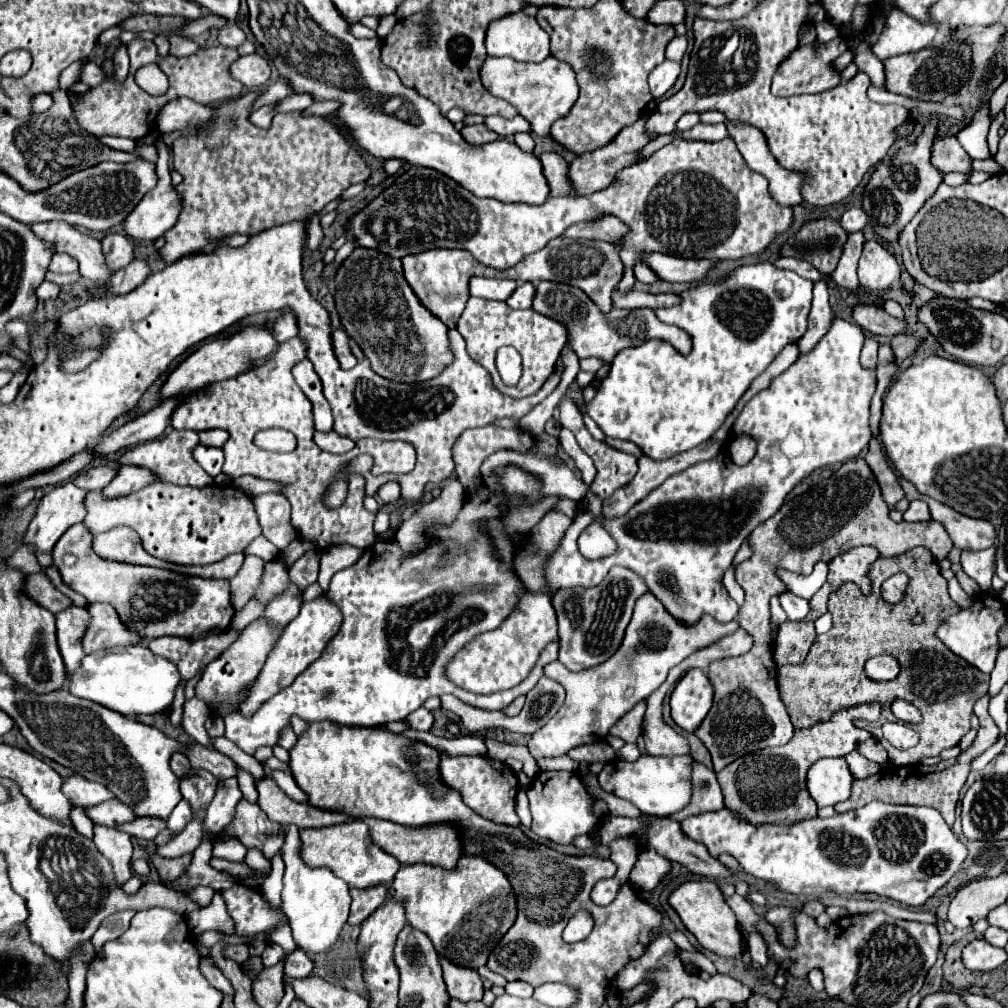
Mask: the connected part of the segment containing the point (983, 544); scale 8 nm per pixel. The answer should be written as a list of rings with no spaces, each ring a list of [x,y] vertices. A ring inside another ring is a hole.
[[[900,479],[900,485],[906,493],[906,499],[910,499],[910,501],[924,499],[928,503],[932,519],[944,525],[944,529],[948,531],[948,535],[952,537],[952,541],[958,549],[980,551],[980,549],[988,549],[994,545],[996,529],[992,527],[990,521],[960,515],[958,511],[952,511],[952,507],[946,507],[928,495],[920,495],[920,491],[916,491],[916,487],[912,487],[906,479]]]

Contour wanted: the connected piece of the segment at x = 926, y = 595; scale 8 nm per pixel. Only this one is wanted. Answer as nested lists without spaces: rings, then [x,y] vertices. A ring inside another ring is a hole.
[[[914,547],[910,551],[906,551],[904,555],[898,555],[896,559],[878,559],[872,569],[870,569],[870,579],[872,579],[872,595],[862,595],[862,591],[858,589],[858,585],[854,583],[844,583],[836,593],[830,595],[828,601],[828,611],[832,615],[832,629],[826,635],[818,635],[814,645],[810,647],[808,657],[804,659],[802,665],[788,665],[788,667],[780,667],[778,669],[778,689],[780,689],[780,697],[788,709],[788,715],[792,719],[792,725],[796,729],[802,727],[812,727],[816,723],[828,721],[836,711],[840,709],[848,709],[852,705],[862,705],[862,703],[874,703],[878,701],[882,705],[882,717],[880,719],[896,719],[890,711],[892,701],[896,699],[906,699],[910,703],[914,703],[920,711],[924,721],[916,727],[918,735],[920,735],[920,743],[914,749],[908,751],[898,751],[894,749],[890,743],[886,743],[884,739],[880,739],[880,743],[884,745],[884,749],[888,751],[888,759],[896,765],[896,767],[906,767],[906,765],[916,765],[920,763],[924,757],[932,757],[938,755],[944,749],[950,749],[954,745],[958,745],[958,741],[966,735],[966,731],[970,731],[970,717],[972,717],[972,707],[974,703],[984,697],[988,693],[988,683],[990,683],[990,675],[982,673],[980,669],[972,667],[970,663],[966,663],[964,659],[960,659],[958,655],[954,655],[936,635],[936,625],[946,619],[946,615],[952,615],[956,611],[960,611],[960,607],[950,599],[948,589],[946,589],[946,579],[940,575],[938,563],[934,561],[934,555],[924,549],[924,547]],[[904,571],[910,577],[908,583],[908,593],[904,593],[902,601],[894,603],[896,607],[890,607],[892,603],[882,599],[880,587],[882,583],[892,577],[894,573]],[[914,615],[924,615],[924,625],[912,625],[910,619]],[[882,653],[890,653],[892,657],[898,659],[900,663],[900,675],[896,677],[896,681],[872,681],[864,675],[864,661],[868,661],[874,655],[882,655]]]

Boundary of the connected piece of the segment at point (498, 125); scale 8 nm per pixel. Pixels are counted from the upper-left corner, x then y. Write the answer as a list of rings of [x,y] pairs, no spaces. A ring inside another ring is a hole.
[[[516,115],[514,119],[504,119],[504,117],[486,117],[486,127],[496,131],[500,137],[512,137],[518,131],[526,131],[530,133],[530,123],[522,117]]]

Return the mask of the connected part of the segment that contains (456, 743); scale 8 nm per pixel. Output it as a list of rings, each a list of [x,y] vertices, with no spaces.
[[[414,729],[404,731],[402,735],[408,735],[410,739],[424,739],[428,745],[432,743],[438,751],[446,751],[448,755],[484,755],[486,753],[486,745],[484,739],[478,735],[460,735],[454,739],[442,739],[442,737],[434,737],[432,733],[418,733]]]

